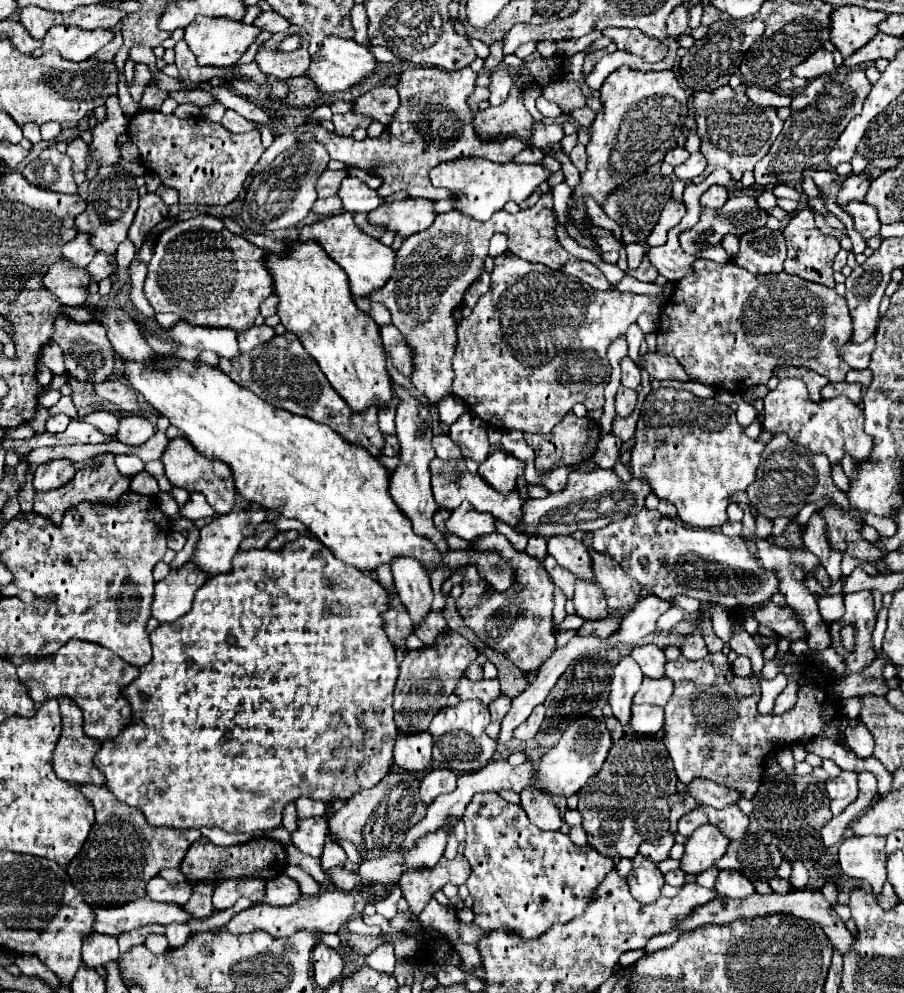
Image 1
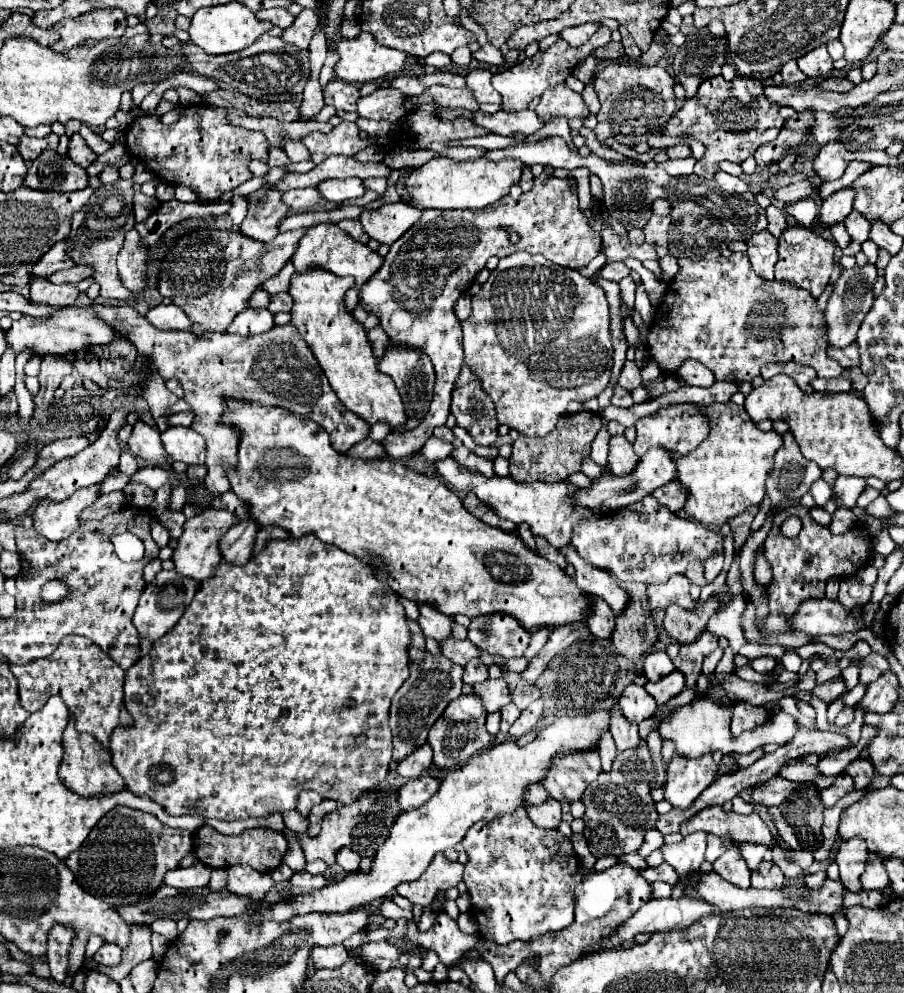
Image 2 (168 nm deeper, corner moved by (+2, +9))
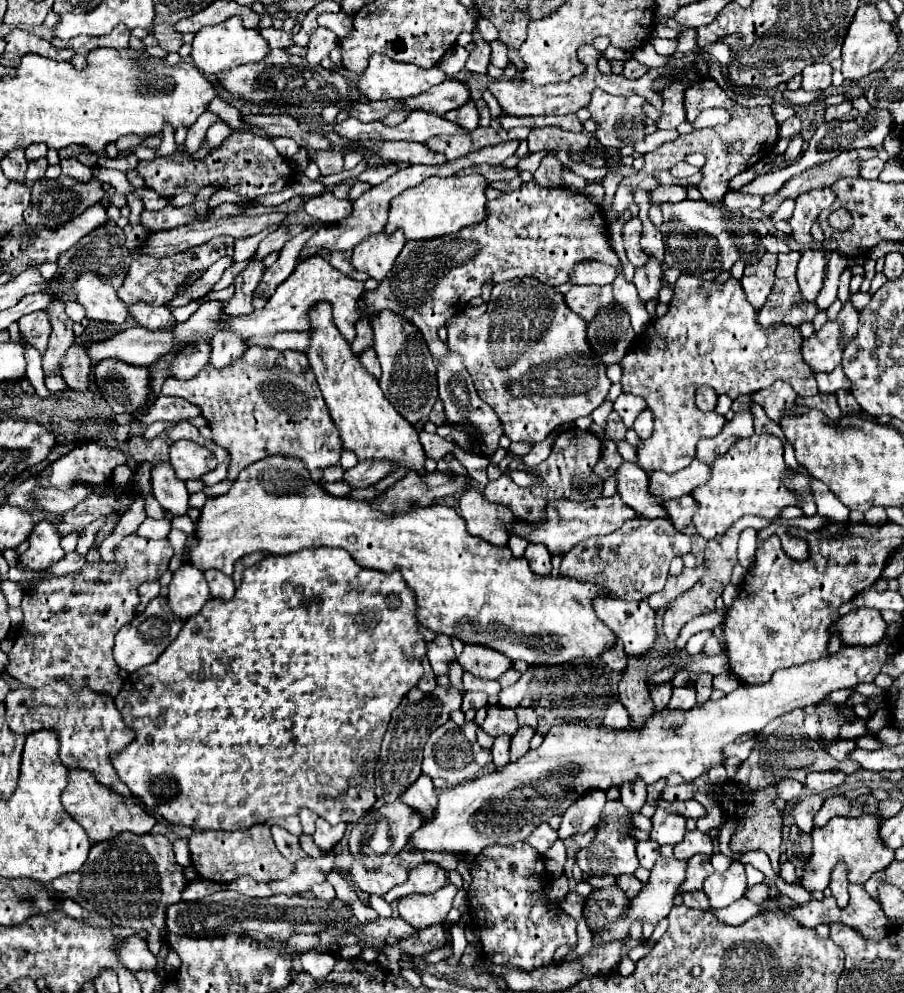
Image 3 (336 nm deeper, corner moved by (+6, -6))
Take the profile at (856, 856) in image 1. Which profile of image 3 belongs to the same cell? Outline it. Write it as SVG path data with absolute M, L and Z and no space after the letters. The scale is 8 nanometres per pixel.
M839 863L833 873L831 873L831 883L829 883L829 889L837 901L837 905L843 909L849 901L849 893L847 893L847 887L849 887L849 881L847 881L847 873L845 873L845 865Z

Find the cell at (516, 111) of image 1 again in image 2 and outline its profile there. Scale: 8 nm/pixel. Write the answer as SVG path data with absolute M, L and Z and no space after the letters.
M601 26L583 46L569 46L569 42L565 42L563 38L559 38L553 46L549 46L547 50L539 50L533 58L525 58L523 62L517 62L515 66L499 72L493 76L493 88L501 94L503 102L501 102L501 110L505 112L515 112L515 110L525 110L527 104L535 98L535 96L541 96L545 88L549 86L555 86L559 82L563 82L571 72L573 68L585 60L591 50L599 48L599 46L607 46L607 36L611 36L611 30Z

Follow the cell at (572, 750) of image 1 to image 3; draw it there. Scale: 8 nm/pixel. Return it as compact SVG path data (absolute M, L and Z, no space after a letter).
M603 791L585 793L563 815L563 823L561 823L561 829L559 829L559 839L565 841L573 833L585 833L585 831L597 827L603 807L605 807L605 793Z

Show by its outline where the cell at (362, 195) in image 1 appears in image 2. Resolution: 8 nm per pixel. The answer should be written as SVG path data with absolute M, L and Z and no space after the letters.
M345 178L345 180L325 180L317 186L321 196L329 202L343 204L345 200L353 200L365 194L365 184L361 178Z

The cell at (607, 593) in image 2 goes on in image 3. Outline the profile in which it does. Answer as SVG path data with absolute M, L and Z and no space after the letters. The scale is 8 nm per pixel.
M595 599L595 613L599 619L615 631L629 657L647 657L657 643L655 611L647 601L625 599Z

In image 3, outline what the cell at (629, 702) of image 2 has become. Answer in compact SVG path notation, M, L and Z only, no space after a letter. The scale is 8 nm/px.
M615 701L609 705L605 717L603 717L603 727L609 727L609 729L627 729L629 725L629 713L625 711L625 707Z

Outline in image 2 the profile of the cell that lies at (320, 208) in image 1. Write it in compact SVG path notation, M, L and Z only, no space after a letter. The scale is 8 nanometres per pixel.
M297 188L283 194L283 202L293 210L307 210L321 202L321 194L315 188Z

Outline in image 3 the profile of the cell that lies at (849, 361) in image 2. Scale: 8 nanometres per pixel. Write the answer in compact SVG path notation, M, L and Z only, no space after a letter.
M835 367L829 373L817 373L815 379L817 379L817 385L819 385L821 393L837 393L839 389L849 391L849 387L851 387L851 381L845 377L841 367Z

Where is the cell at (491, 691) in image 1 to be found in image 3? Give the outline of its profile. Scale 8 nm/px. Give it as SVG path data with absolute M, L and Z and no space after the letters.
M493 705L487 709L487 719L481 727L491 737L499 737L501 733L513 735L519 729L517 713L513 709L501 709L499 705Z

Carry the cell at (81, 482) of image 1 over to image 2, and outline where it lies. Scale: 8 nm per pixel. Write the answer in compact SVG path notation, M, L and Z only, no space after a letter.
M95 484L93 488L75 492L69 496L69 500L39 500L33 508L33 528L37 528L37 532L49 540L69 538L79 528L79 514L99 496L99 484Z

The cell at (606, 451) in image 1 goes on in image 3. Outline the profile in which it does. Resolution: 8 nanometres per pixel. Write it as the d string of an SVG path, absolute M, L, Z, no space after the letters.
M623 463L617 471L617 493L621 495L623 503L635 509L637 517L643 519L669 519L665 511L665 503L653 499L649 493L649 475L641 471L635 463Z

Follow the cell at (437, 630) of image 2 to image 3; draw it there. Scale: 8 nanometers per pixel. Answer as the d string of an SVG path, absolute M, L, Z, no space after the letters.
M439 635L433 643L429 643L427 655L435 675L447 675L449 665L455 661L455 651L451 647L451 639L447 635Z

